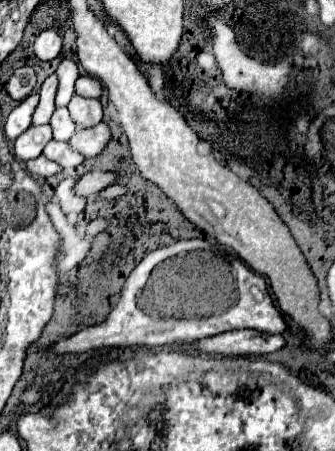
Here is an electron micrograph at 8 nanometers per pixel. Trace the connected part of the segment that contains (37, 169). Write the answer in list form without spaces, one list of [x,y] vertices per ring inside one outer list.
[[[39,156],[39,158],[27,162],[27,170],[35,178],[49,178],[49,176],[57,174],[61,170],[61,166],[55,164],[55,162],[51,162],[51,160],[47,160],[45,156]]]

